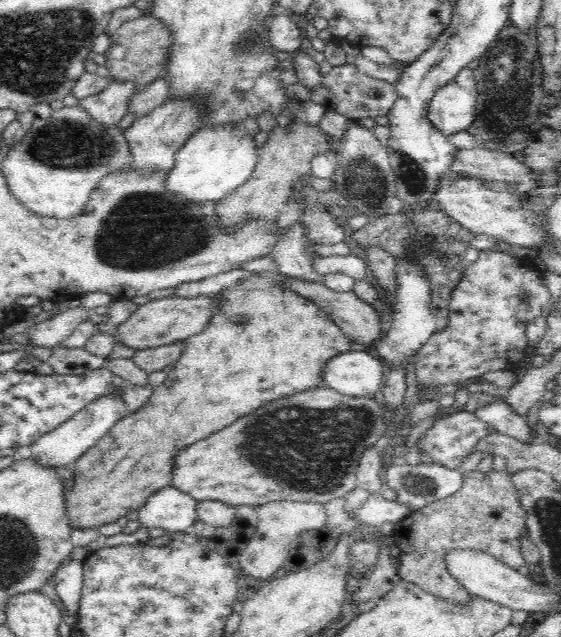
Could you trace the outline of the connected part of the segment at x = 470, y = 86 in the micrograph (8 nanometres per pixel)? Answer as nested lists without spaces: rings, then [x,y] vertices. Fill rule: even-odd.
[[[465,67],[434,94],[427,118],[440,135],[449,138],[474,127],[476,106],[474,70]]]

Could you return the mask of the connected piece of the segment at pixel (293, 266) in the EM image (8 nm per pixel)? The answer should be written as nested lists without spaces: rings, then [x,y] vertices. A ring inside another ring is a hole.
[[[296,222],[289,228],[287,237],[277,244],[272,256],[279,264],[278,270],[296,279],[302,279],[314,284],[325,281],[326,274],[314,268],[315,256],[306,250],[305,233],[302,225]]]

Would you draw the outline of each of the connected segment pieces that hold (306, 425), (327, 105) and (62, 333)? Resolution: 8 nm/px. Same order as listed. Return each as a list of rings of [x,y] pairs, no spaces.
[[[308,388],[304,392],[272,400],[248,416],[238,418],[228,428],[222,428],[220,432],[180,450],[172,460],[170,485],[199,503],[216,501],[233,507],[259,507],[276,500],[296,500],[328,504],[356,488],[356,469],[361,452],[375,444],[387,430],[388,420],[382,404],[374,399],[348,397],[328,388]]]
[[[355,65],[336,66],[321,79],[320,84],[310,89],[310,103],[324,106],[326,112],[335,110],[348,120],[358,118],[376,118],[389,116],[398,100],[398,88],[395,84],[376,80],[372,76],[361,74]]]
[[[75,308],[54,315],[50,320],[28,330],[31,341],[44,347],[55,347],[64,340],[68,340],[83,322],[88,320],[89,312]]]

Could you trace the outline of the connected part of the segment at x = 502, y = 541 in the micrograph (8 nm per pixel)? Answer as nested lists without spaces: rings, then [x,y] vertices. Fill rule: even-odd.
[[[493,470],[488,476],[480,471],[466,471],[463,489],[445,501],[436,501],[431,505],[423,506],[419,511],[413,512],[407,519],[395,525],[393,531],[394,549],[399,556],[399,576],[403,581],[420,585],[434,595],[444,597],[456,603],[469,602],[468,592],[456,580],[451,579],[444,561],[445,552],[454,548],[477,549],[487,552],[488,555],[504,562],[512,569],[527,567],[528,561],[524,559],[522,546],[519,540],[521,533],[526,530],[525,512],[518,502],[515,486],[511,483],[510,473]]]

